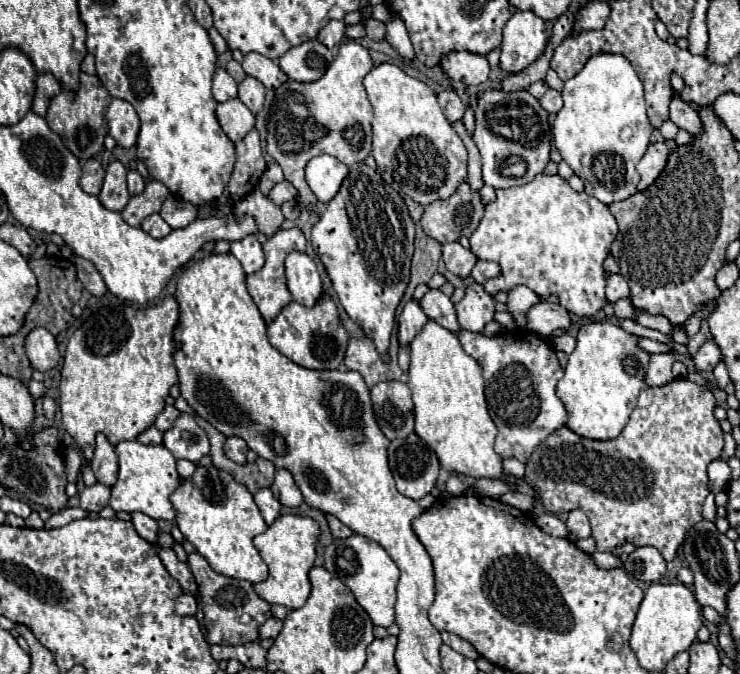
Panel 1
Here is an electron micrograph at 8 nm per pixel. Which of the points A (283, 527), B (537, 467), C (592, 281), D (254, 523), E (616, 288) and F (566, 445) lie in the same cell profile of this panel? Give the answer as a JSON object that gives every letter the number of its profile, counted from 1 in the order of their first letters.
{"A":1,"B":2,"C":3,"D":4,"E":5,"F":2}

